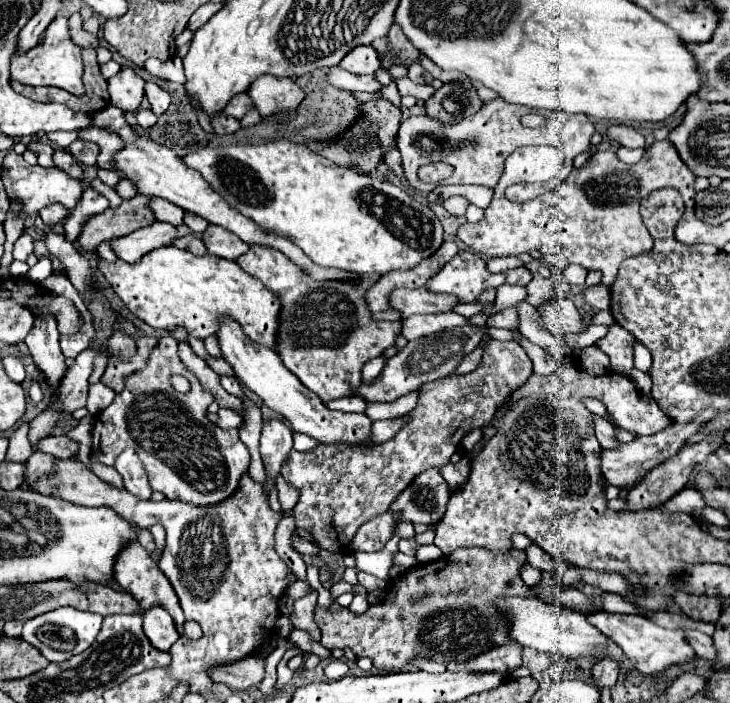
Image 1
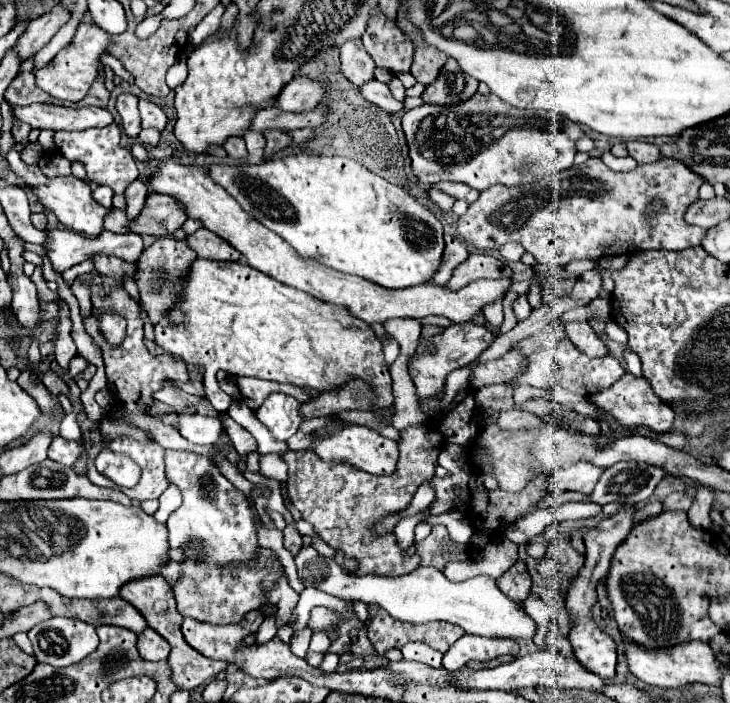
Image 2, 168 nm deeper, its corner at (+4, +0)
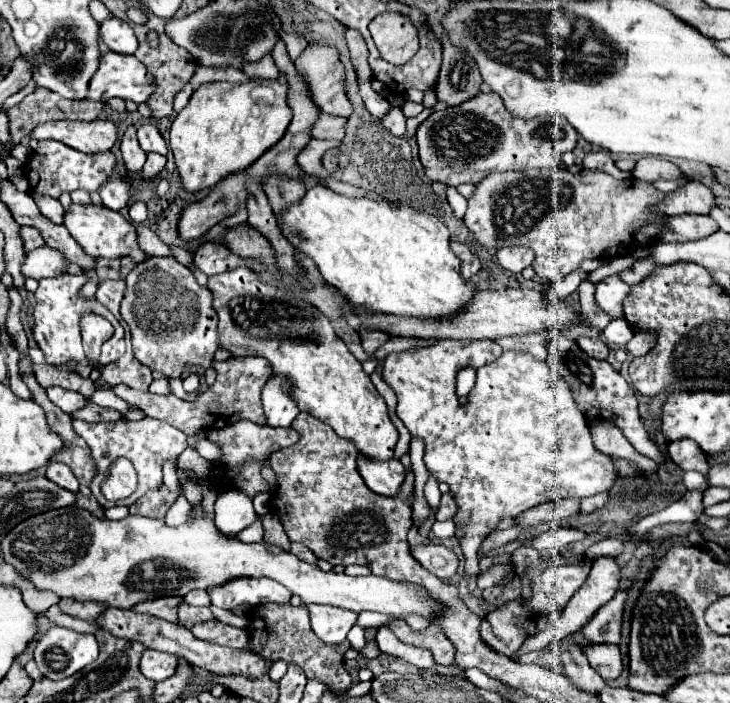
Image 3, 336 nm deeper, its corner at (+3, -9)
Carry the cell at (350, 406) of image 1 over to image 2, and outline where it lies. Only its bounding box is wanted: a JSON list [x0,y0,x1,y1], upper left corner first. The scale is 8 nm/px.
[257,394,305,440]

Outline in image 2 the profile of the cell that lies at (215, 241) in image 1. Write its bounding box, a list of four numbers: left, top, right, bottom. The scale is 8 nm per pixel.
[187,228,243,260]

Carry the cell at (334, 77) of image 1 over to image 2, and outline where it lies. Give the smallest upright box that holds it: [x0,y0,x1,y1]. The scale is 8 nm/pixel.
[359,80,403,114]

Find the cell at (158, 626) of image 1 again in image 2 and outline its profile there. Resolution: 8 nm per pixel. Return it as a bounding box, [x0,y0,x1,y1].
[137,628,169,660]

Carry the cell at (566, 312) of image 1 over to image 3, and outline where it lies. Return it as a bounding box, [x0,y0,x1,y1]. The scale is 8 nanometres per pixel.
[578,335,610,359]

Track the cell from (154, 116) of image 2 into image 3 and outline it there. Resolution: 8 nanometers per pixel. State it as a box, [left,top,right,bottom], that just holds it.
[138,123,168,155]

